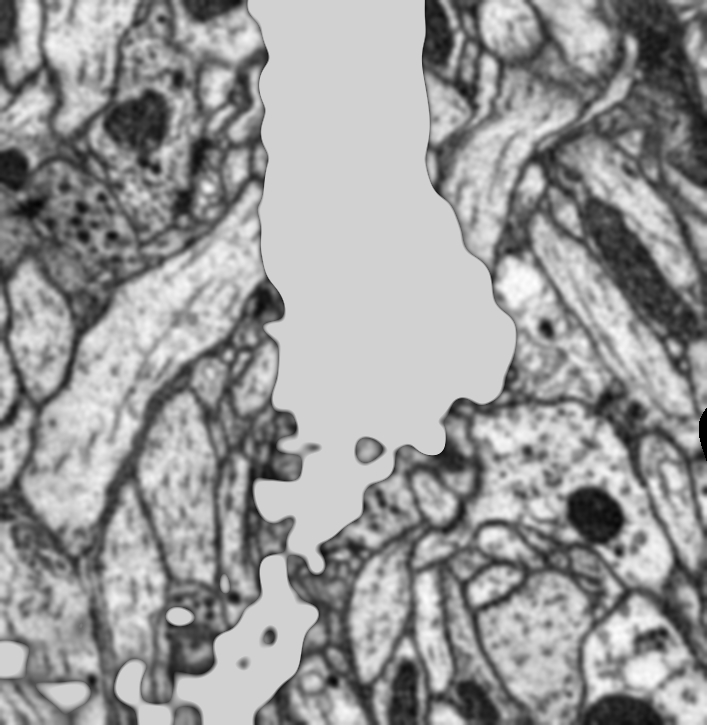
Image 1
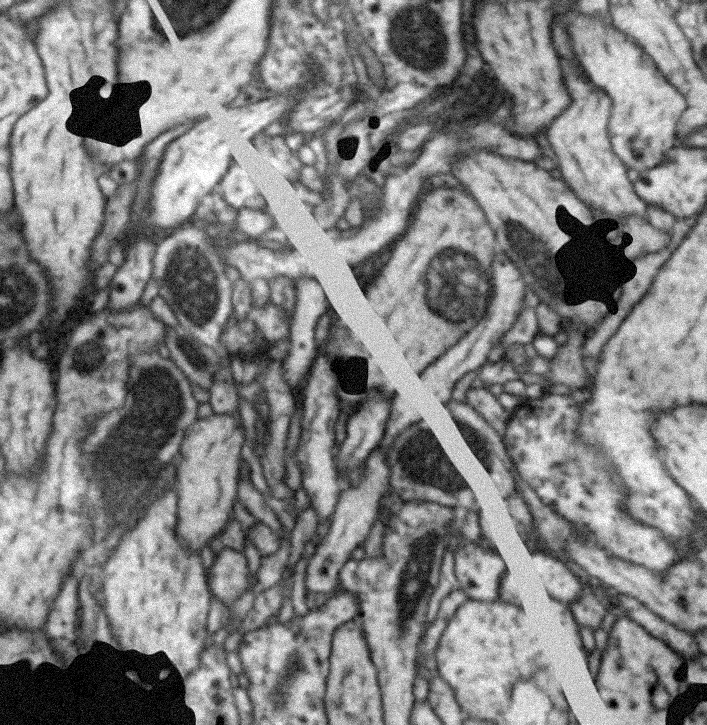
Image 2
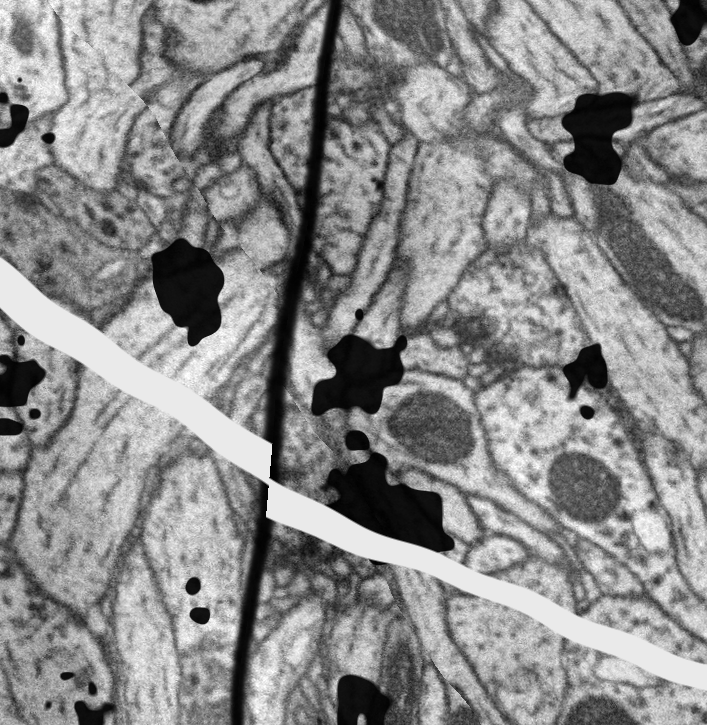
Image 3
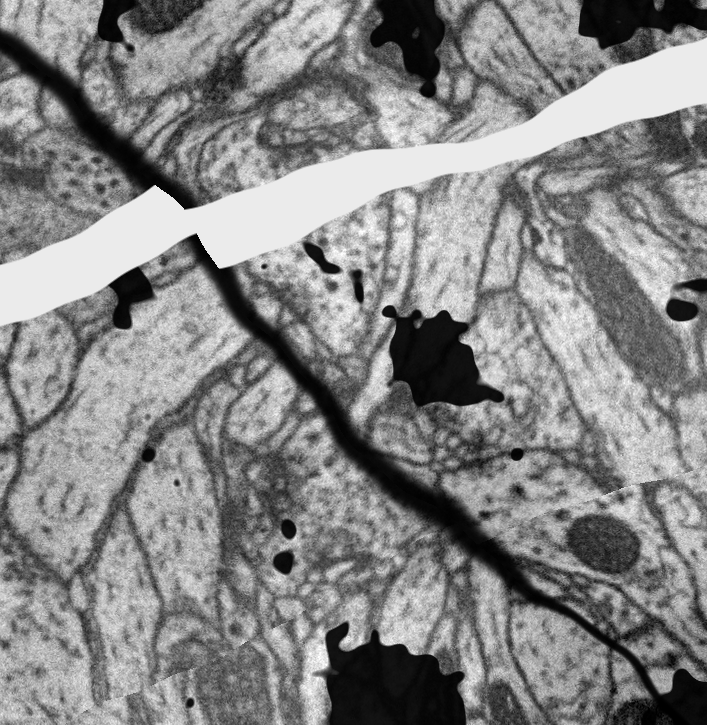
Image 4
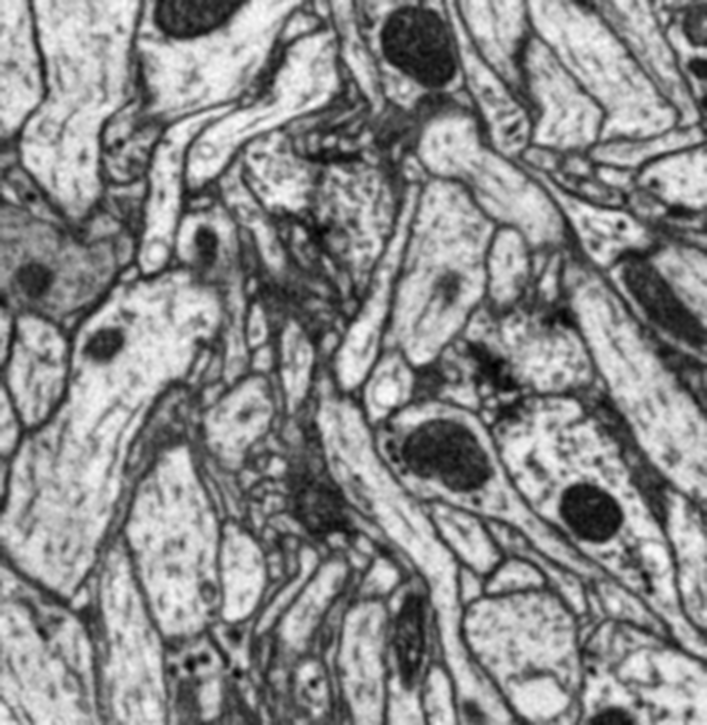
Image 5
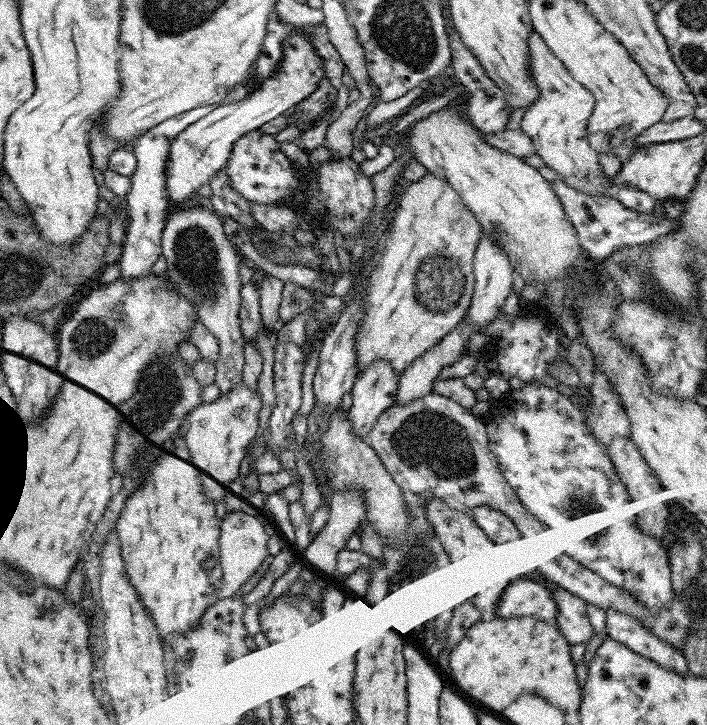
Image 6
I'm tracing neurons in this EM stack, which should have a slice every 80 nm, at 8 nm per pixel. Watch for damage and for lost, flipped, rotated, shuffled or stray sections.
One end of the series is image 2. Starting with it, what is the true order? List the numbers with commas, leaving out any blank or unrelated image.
2, 6, 5, 3, 4, 1

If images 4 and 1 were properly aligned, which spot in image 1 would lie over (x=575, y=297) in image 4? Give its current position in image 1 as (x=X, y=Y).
(x=594, y=270)

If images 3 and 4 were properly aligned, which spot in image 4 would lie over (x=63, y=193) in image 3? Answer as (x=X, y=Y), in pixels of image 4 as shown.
(x=38, y=160)

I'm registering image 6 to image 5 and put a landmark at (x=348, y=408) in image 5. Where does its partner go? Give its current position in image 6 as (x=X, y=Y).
(x=339, y=403)

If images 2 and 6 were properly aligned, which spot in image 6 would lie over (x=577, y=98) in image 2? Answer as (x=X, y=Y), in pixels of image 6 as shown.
(x=553, y=93)

